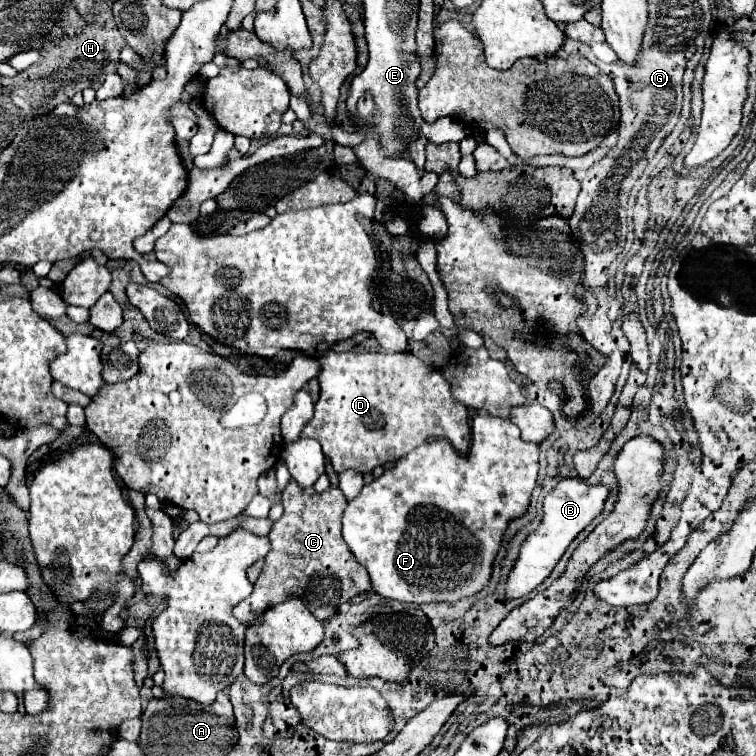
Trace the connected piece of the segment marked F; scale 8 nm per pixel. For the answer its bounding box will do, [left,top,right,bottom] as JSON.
[342,416,540,604]

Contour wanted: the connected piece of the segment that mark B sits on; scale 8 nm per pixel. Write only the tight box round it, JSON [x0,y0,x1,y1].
[506,478,610,598]

